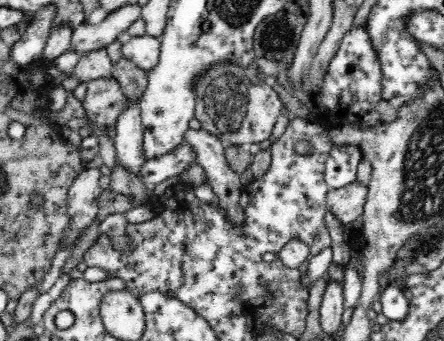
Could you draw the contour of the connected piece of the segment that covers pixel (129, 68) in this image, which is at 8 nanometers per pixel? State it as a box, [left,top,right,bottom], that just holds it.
[111,56,148,100]

